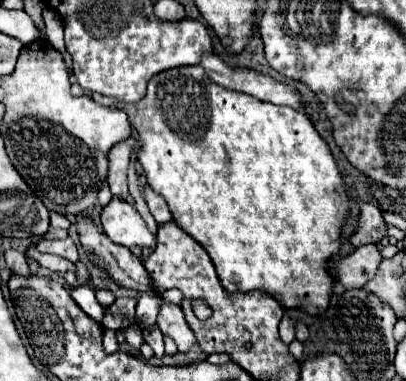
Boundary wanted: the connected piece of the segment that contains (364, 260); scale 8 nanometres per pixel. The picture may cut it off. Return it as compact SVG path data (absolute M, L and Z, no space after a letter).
M377 245L357 247L351 255L335 261L329 271L335 281L339 281L345 289L363 287L375 273L381 263L381 253Z

